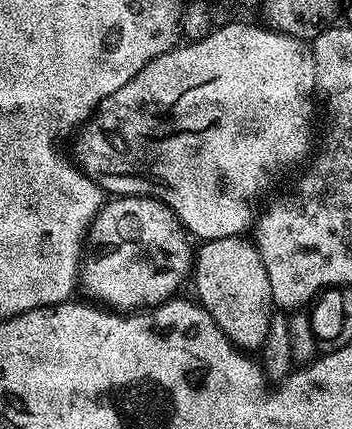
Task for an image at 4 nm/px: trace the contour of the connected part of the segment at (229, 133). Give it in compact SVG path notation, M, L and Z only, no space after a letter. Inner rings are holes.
M236 19L220 29L212 28L211 34L205 39L180 44L165 55L150 61L141 71L137 71L137 75L129 79L125 87L121 87L99 106L91 120L82 128L77 163L83 172L108 194L151 197L162 205L168 205L192 238L212 241L244 236L248 232L246 229L250 230L256 224L255 204L258 203L259 196L270 187L271 177L293 168L306 155L307 148L311 145L311 116L315 113L315 93L317 94L315 64L310 44L300 37L290 37L287 33L260 25L246 25L243 19Z

